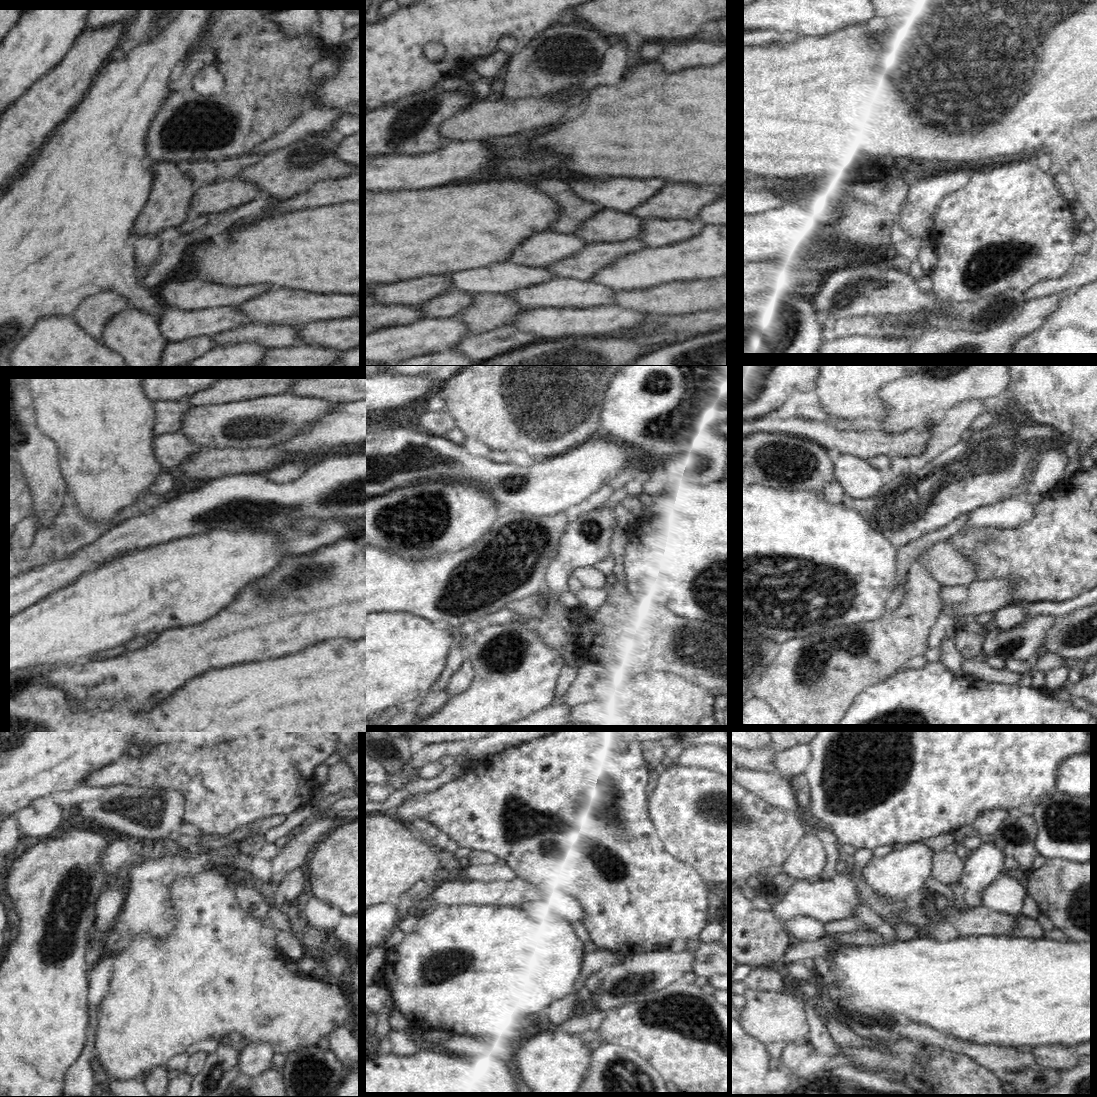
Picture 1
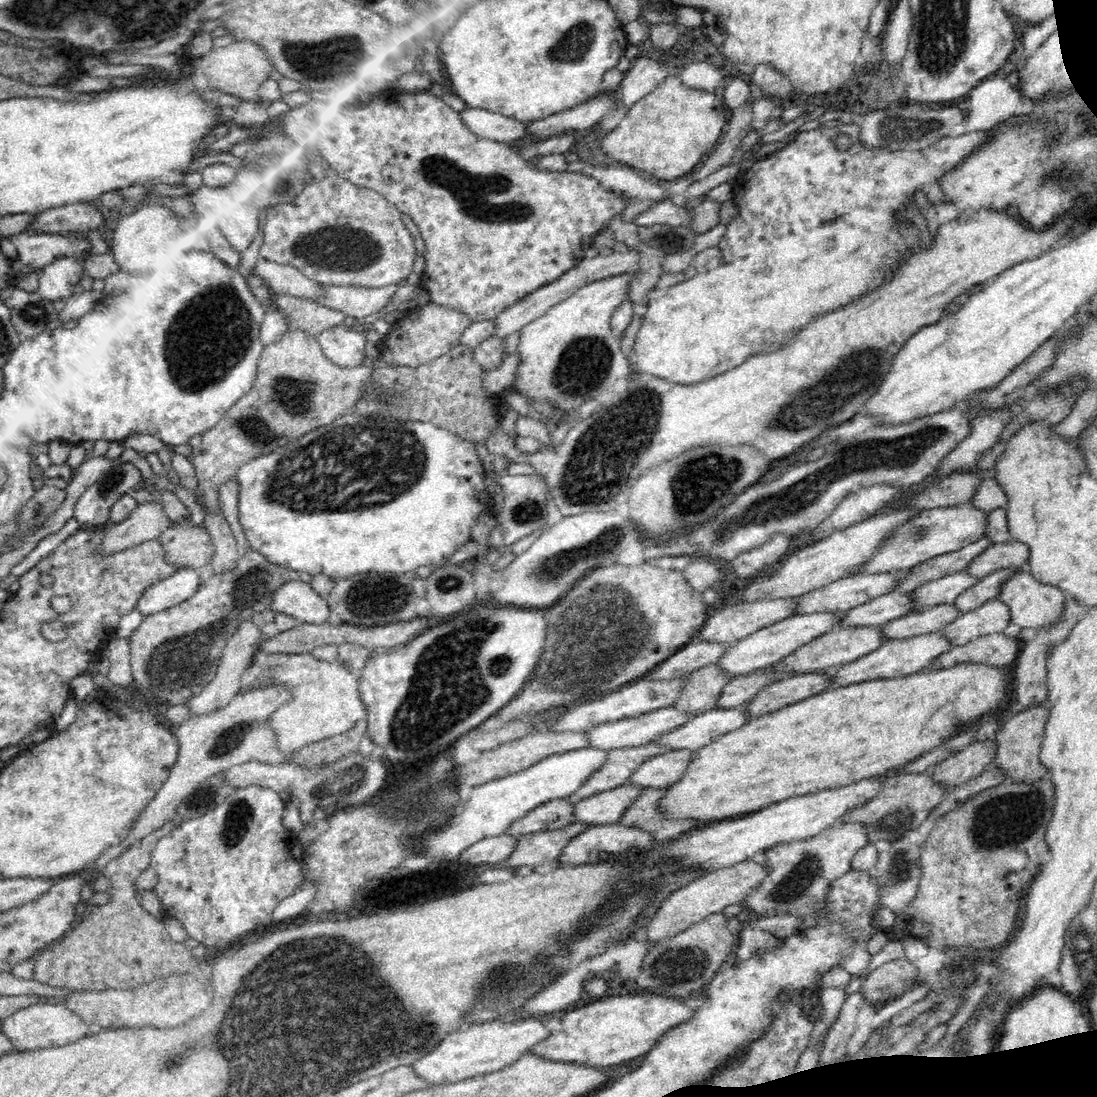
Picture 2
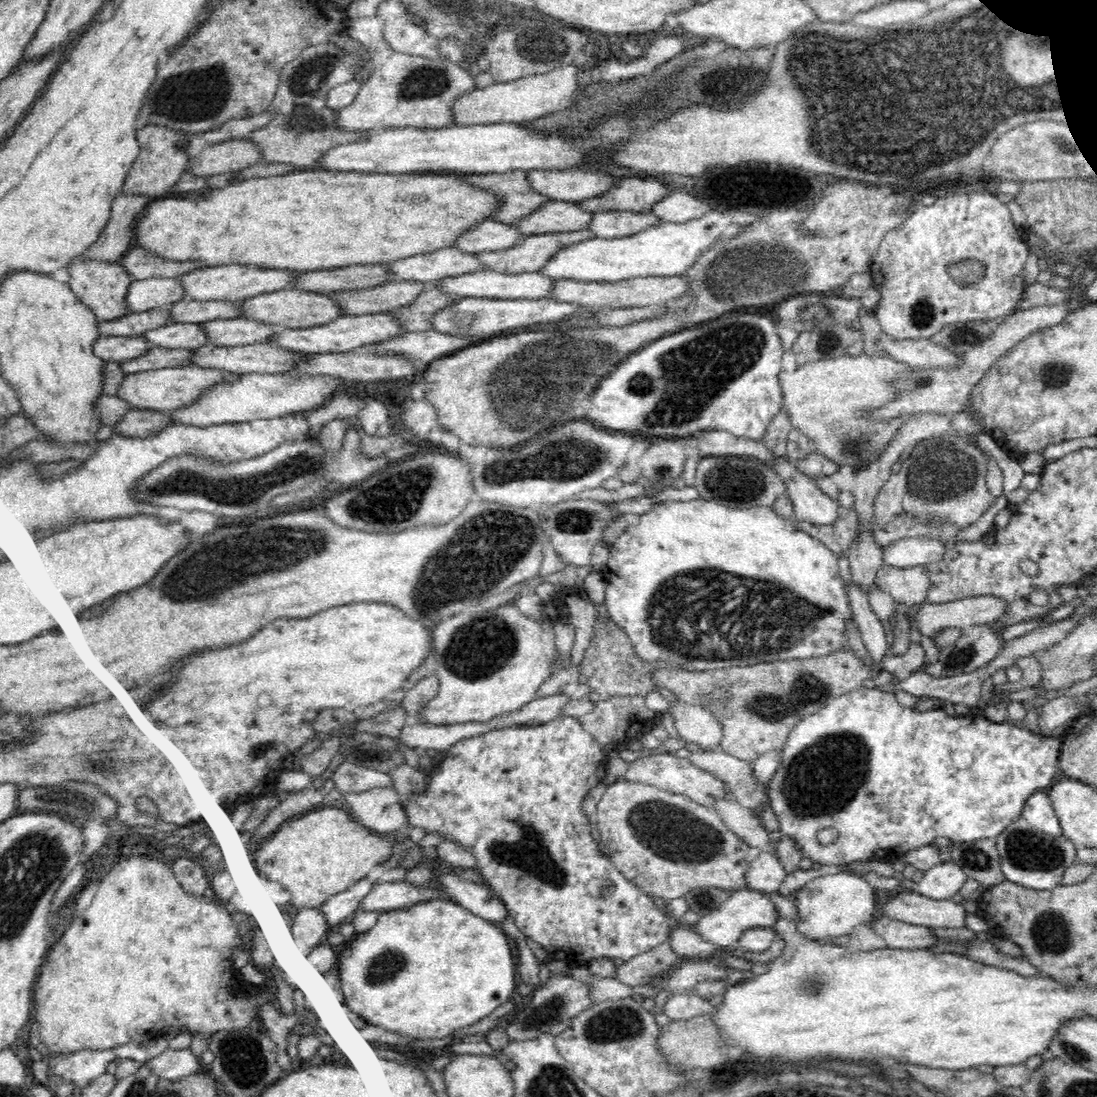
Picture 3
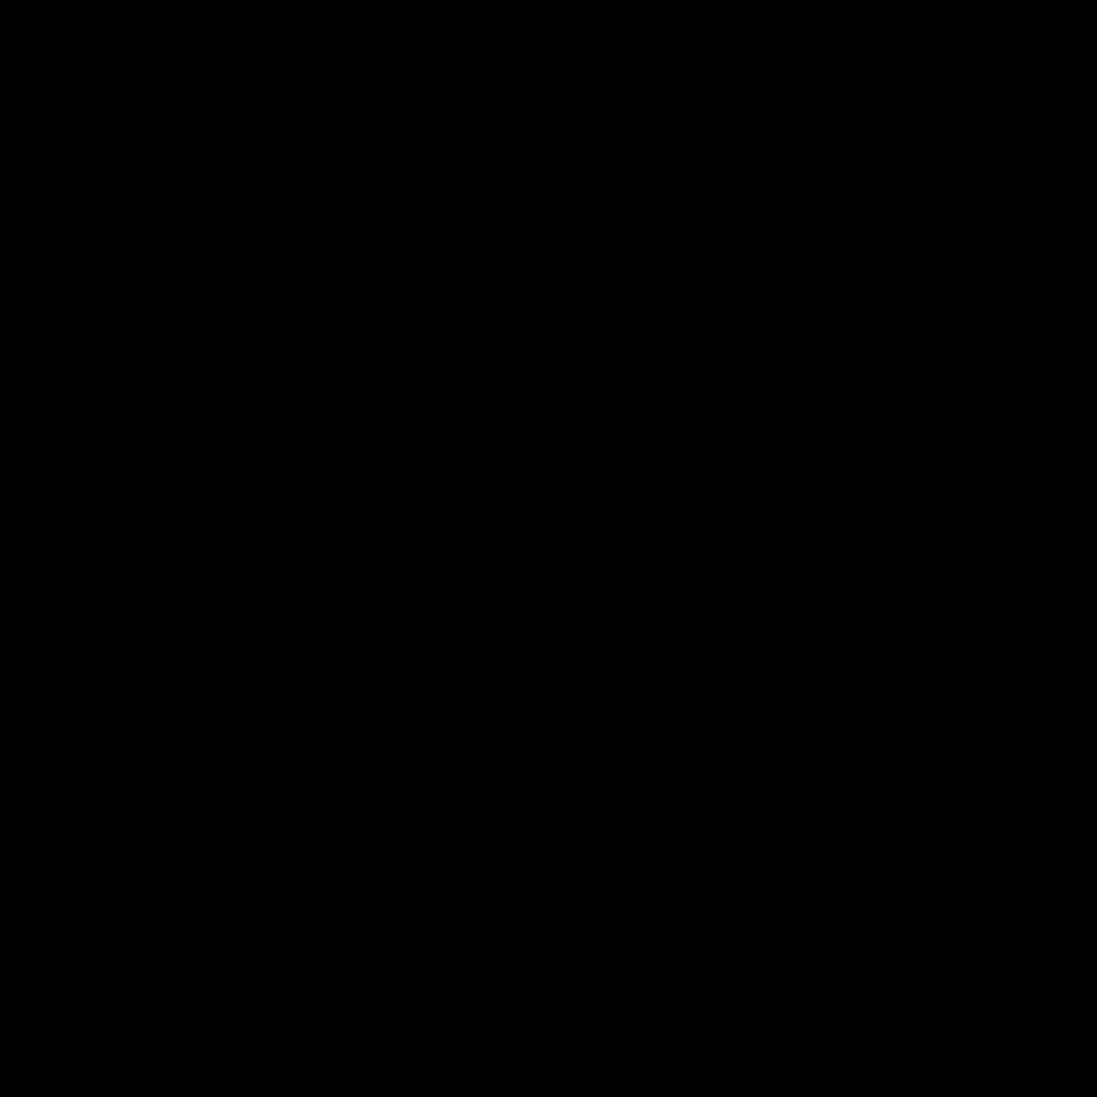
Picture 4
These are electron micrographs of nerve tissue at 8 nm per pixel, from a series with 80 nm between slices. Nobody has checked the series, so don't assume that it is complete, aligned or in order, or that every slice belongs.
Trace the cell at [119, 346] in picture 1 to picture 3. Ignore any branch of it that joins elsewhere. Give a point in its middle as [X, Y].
[101, 285]

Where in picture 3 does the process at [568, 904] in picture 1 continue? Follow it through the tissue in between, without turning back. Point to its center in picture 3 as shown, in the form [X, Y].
[474, 897]

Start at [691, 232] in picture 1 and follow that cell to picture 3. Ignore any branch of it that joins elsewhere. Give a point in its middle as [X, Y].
[618, 224]

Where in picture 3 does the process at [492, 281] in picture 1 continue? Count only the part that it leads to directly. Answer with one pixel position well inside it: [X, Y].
[453, 262]

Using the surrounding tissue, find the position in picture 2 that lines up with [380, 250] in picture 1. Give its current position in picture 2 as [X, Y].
[806, 728]

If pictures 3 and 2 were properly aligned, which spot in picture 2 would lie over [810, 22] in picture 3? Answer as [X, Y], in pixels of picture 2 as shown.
[428, 1062]

